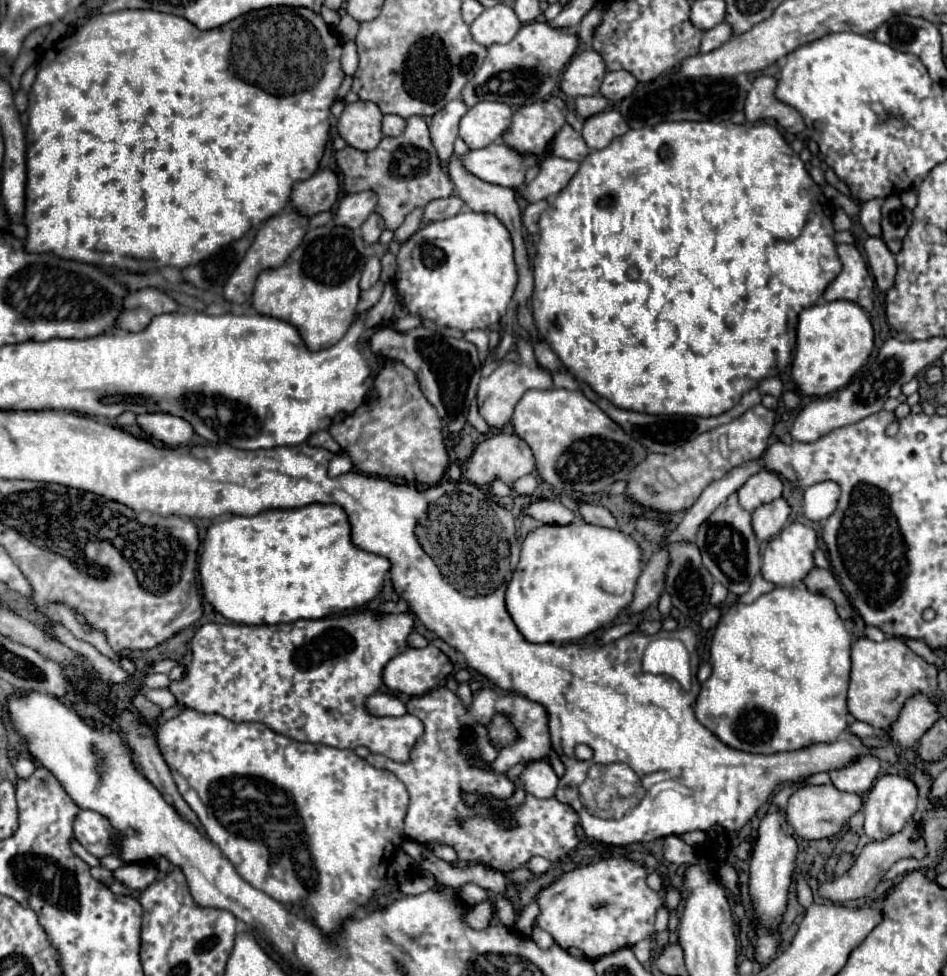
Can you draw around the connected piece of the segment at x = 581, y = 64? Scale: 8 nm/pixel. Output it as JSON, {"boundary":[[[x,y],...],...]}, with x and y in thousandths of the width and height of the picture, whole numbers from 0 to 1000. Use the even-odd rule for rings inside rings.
{"boundary":[[[618,51],[599,66],[592,78],[592,92],[603,100],[626,98],[633,94],[639,76],[641,68],[635,55],[630,55],[628,51]]]}

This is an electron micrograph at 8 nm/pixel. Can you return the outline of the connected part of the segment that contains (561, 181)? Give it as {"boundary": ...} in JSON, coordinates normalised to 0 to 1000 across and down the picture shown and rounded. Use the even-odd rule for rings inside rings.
{"boundary":[[[578,160],[571,166],[569,178],[554,191],[548,193],[548,197],[559,205],[559,207],[567,207],[573,203],[580,203],[584,199],[590,199],[601,184],[607,180],[611,172],[611,166],[607,164],[597,164],[590,160]]]}

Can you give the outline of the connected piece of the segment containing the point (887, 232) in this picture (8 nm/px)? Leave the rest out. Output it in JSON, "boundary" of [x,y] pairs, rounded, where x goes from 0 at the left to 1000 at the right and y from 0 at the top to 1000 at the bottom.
{"boundary":[[[939,201],[932,207],[932,225],[930,225],[930,234],[932,234],[932,248],[937,250],[937,254],[947,260],[951,256],[954,244],[964,227],[964,219],[960,213],[954,211],[949,201]]]}

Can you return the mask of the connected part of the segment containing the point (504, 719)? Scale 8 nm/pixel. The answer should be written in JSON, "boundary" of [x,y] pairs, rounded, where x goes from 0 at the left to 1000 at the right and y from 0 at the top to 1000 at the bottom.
{"boundary":[[[523,732],[516,740],[516,756],[521,764],[540,764],[546,758],[546,746],[540,742],[535,732]]]}

